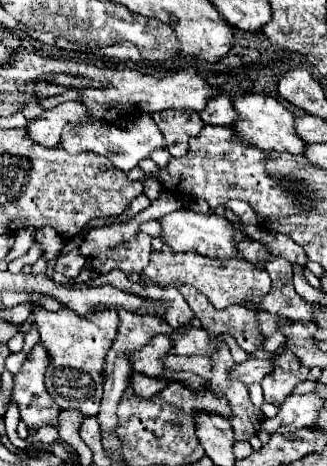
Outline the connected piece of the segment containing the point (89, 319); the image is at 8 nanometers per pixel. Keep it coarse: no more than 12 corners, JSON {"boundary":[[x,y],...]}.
{"boundary":[[38,308],[50,354],[48,394],[84,416],[100,410],[114,310]]}

